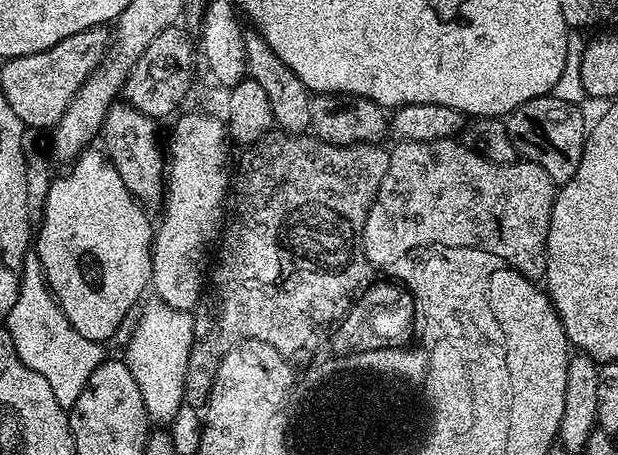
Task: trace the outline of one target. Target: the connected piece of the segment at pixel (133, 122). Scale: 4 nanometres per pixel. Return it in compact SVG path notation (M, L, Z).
M116 102L104 118L100 133L101 143L106 143L105 155L120 178L124 178L124 186L128 186L128 190L143 206L161 205L164 200L164 173L168 168L168 160L164 155L163 145L161 148L154 137L154 128L155 121L140 114L140 110L125 102Z

